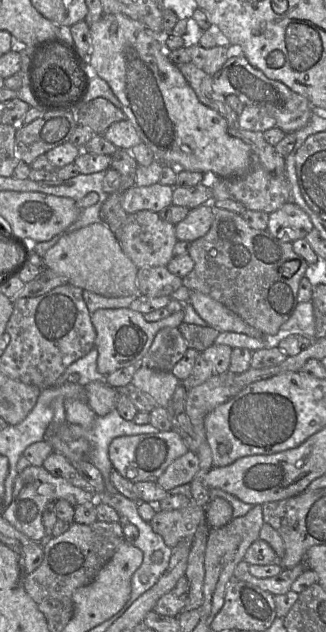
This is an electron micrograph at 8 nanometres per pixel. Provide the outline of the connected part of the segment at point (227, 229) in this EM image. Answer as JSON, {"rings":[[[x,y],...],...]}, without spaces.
{"rings":[[[212,206],[213,221],[209,231],[190,242],[189,256],[194,261],[192,271],[182,278],[182,285],[190,291],[198,291],[222,303],[250,326],[261,331],[266,338],[277,339],[282,325],[292,316],[298,302],[300,281],[309,267],[307,261],[298,255],[292,242],[274,237],[267,228],[257,230],[235,212]]]}

